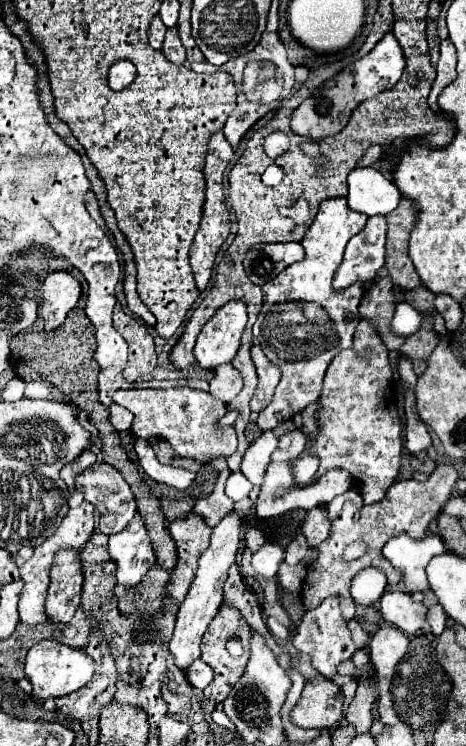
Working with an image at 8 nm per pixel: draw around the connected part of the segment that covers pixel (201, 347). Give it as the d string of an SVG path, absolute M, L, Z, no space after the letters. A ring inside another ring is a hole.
M240 301L226 303L216 311L216 315L202 327L194 347L194 357L202 369L216 369L234 359L246 319L246 305Z

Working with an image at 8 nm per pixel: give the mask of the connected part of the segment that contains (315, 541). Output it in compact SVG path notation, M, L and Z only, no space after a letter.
M315 507L306 513L302 533L310 547L318 547L330 533L331 521L328 521L326 509Z

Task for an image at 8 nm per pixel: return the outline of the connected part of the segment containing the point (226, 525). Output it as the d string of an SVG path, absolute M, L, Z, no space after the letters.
M236 513L226 515L212 533L212 541L210 547L202 553L200 563L198 563L198 571L196 571L196 579L192 581L188 595L184 597L184 601L180 603L178 615L176 615L176 627L174 627L174 637L170 639L170 653L174 655L174 663L176 667L180 667L182 671L200 657L200 643L202 643L202 635L208 629L210 621L216 617L220 605L224 603L222 599L222 587L228 575L230 565L234 563L236 551L238 551L238 543L240 543L240 517Z

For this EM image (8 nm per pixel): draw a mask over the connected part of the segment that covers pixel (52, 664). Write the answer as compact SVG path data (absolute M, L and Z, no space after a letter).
M54 639L38 641L26 655L26 677L34 687L34 695L40 699L64 697L68 693L74 693L92 679L92 673L94 673L94 661L90 655L86 655L86 651L72 649Z

